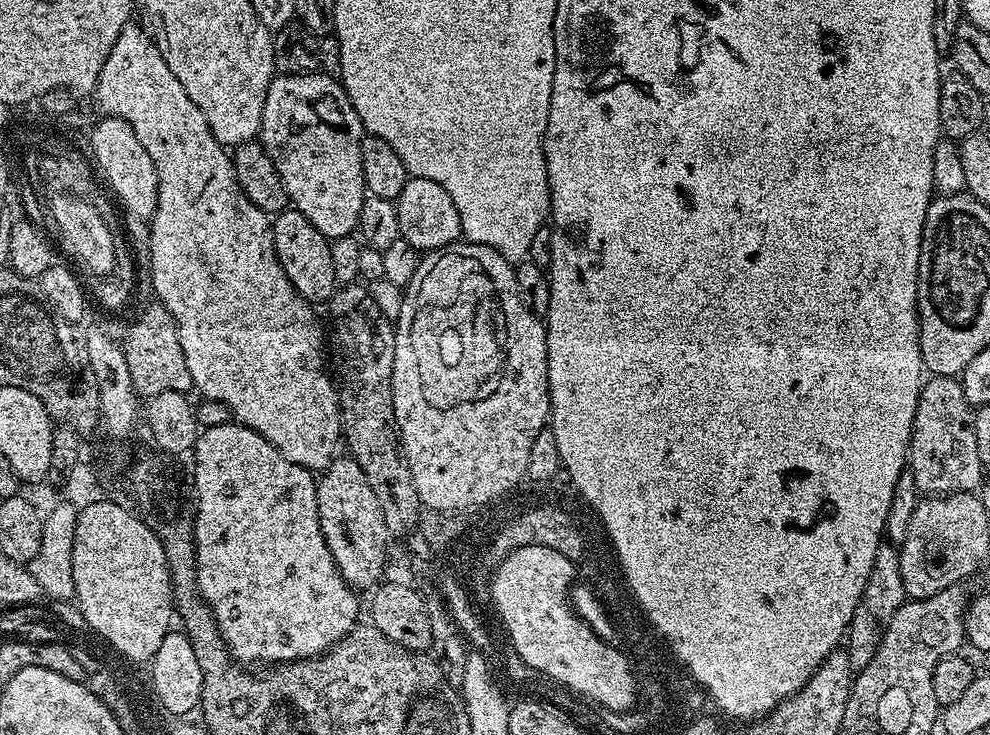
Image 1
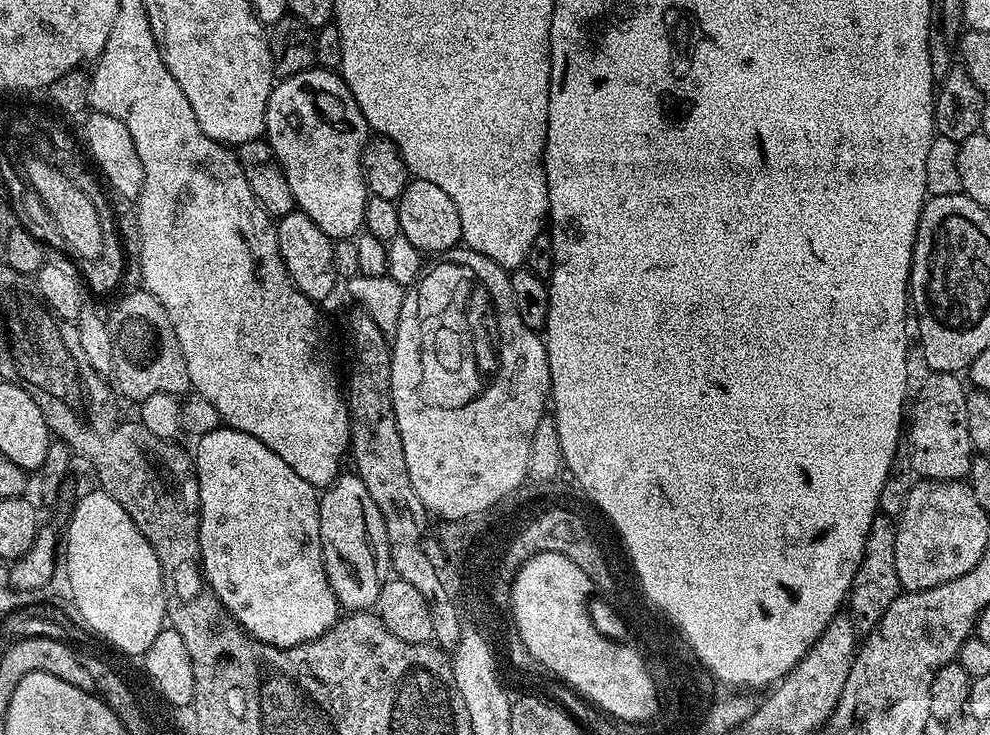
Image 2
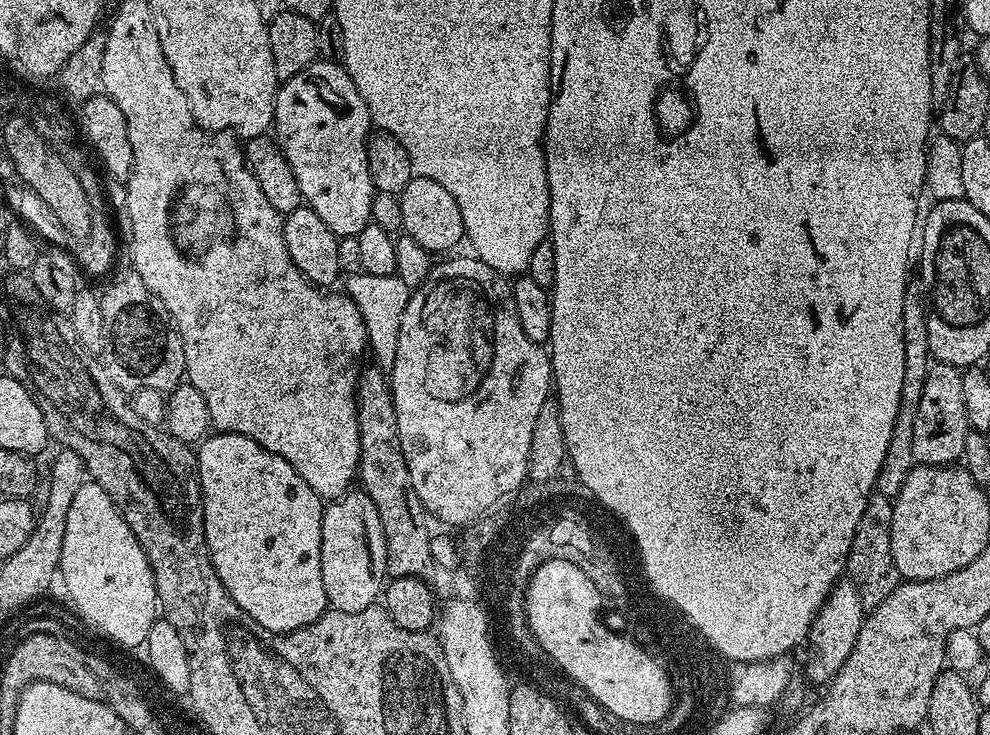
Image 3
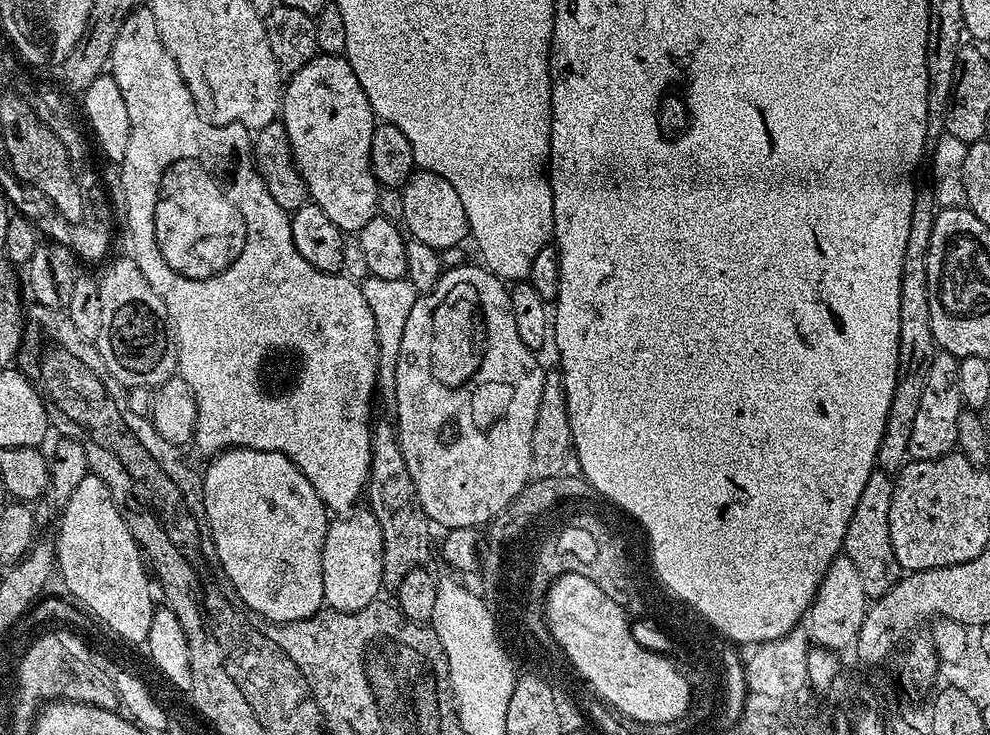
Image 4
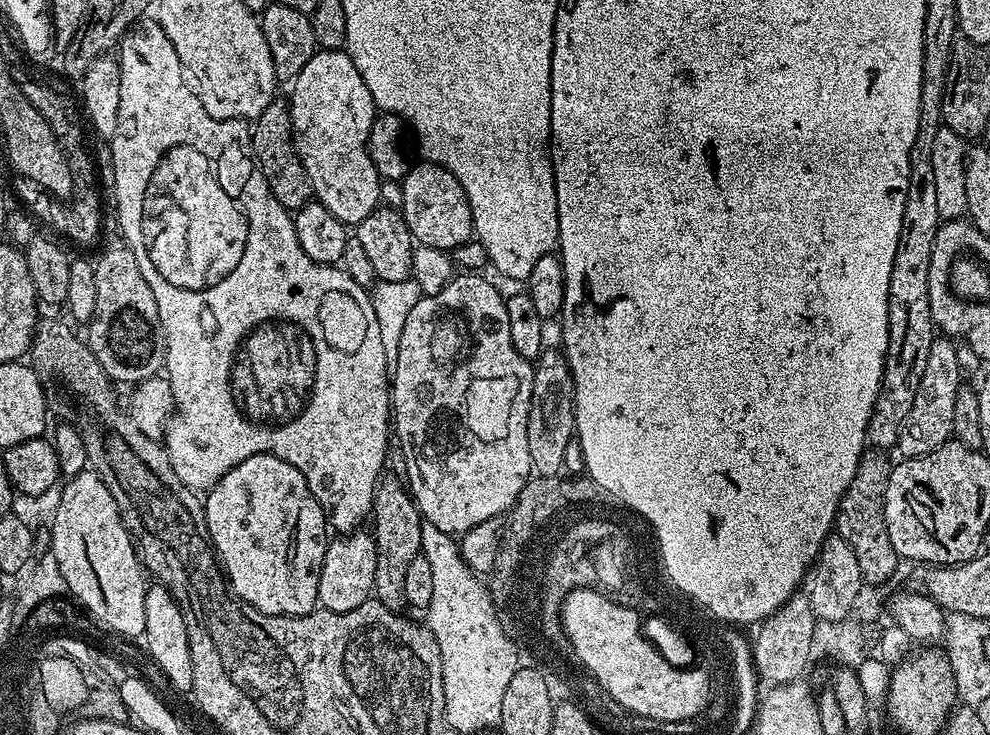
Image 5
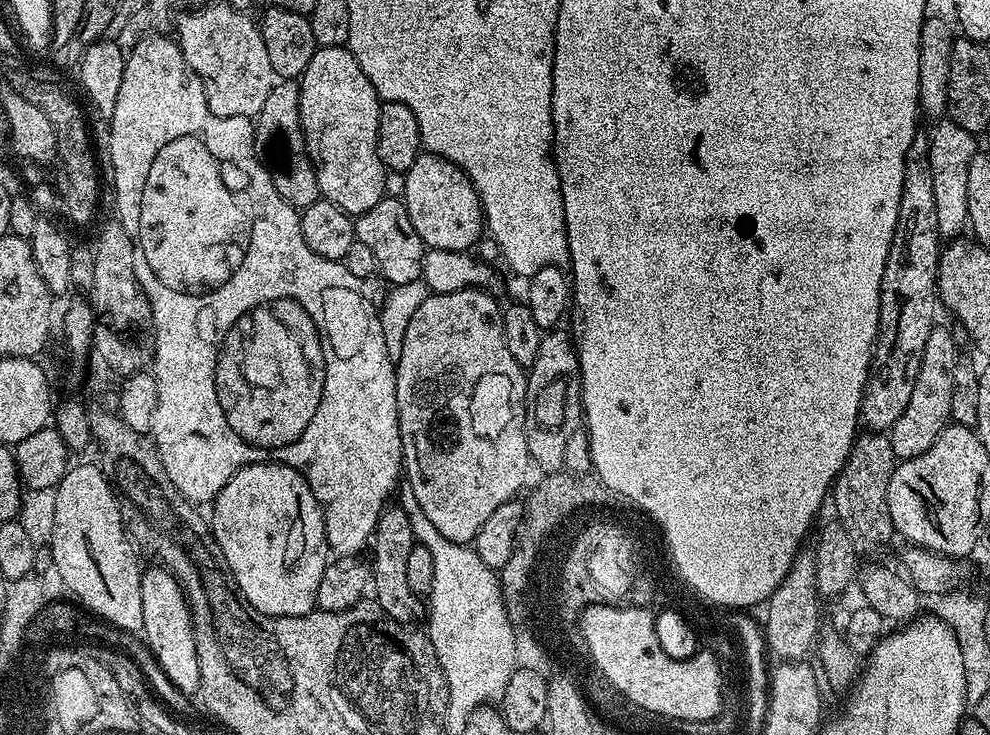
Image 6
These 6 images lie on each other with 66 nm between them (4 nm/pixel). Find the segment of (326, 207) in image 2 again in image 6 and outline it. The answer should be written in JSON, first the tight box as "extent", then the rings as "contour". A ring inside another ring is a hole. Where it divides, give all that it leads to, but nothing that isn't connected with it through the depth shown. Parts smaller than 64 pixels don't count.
{"extent":[298,46,386,218],"contour":[[[344,46],[338,48],[317,47],[314,58],[310,58],[306,70],[298,77],[298,83],[300,86],[300,121],[302,122],[302,130],[304,131],[306,150],[310,154],[312,165],[318,178],[320,195],[323,199],[334,202],[334,206],[338,206],[342,211],[348,213],[349,216],[353,218],[360,216],[366,210],[370,210],[370,206],[378,206],[378,202],[385,197],[384,174],[386,169],[384,163],[378,158],[378,150],[376,149],[376,142],[378,140],[378,118],[380,117],[380,106],[382,103],[381,98],[374,90],[374,86],[370,86],[370,78],[366,78],[366,74],[362,74],[362,66],[358,66],[354,54]]]}

